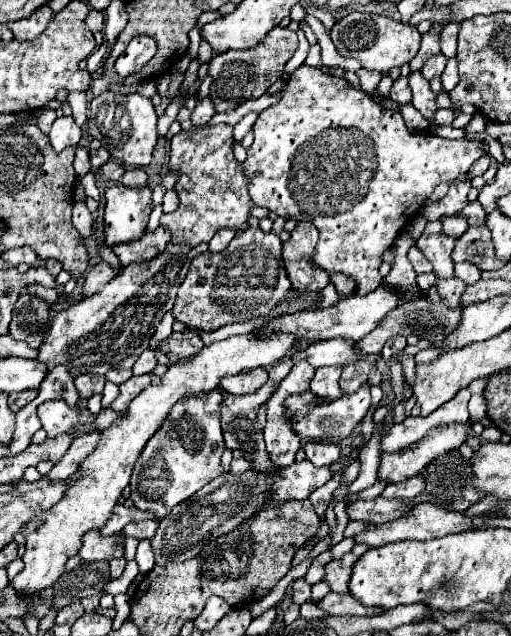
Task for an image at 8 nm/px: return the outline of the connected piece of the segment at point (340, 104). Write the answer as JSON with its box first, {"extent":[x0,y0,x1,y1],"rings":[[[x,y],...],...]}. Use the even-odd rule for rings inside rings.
{"extent":[242,64,486,296],"rings":[[[302,64],[284,84],[282,98],[258,116],[254,124],[254,144],[242,168],[244,176],[248,176],[252,202],[282,218],[312,222],[320,232],[312,262],[328,274],[340,272],[352,278],[356,282],[356,294],[366,296],[382,284],[378,272],[382,252],[394,244],[402,228],[412,220],[434,188],[464,176],[484,152],[486,146],[478,140],[446,140],[430,132],[410,132],[400,112],[382,108],[362,90],[352,88],[346,78],[330,76]],[[332,128],[354,128],[358,132],[326,132]],[[342,178],[348,178],[348,182],[340,184]]]}

